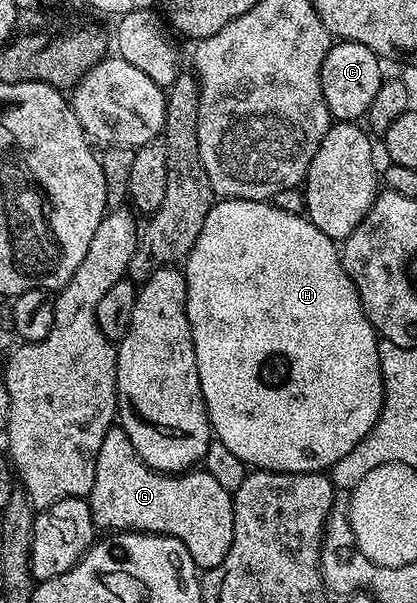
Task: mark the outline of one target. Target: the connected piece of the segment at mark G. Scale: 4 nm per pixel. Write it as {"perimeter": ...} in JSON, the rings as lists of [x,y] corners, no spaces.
{"perimeter":[[[118,424],[112,425],[111,430],[105,432],[105,440],[101,440],[101,452],[97,452],[97,468],[93,472],[93,488],[85,501],[100,531],[164,534],[176,538],[189,548],[189,556],[193,556],[195,565],[203,572],[221,564],[233,544],[232,491],[221,488],[221,484],[202,468],[192,468],[181,474],[163,474],[149,468],[141,456],[137,456],[137,448],[129,444],[129,436],[125,436],[123,427]]]}

